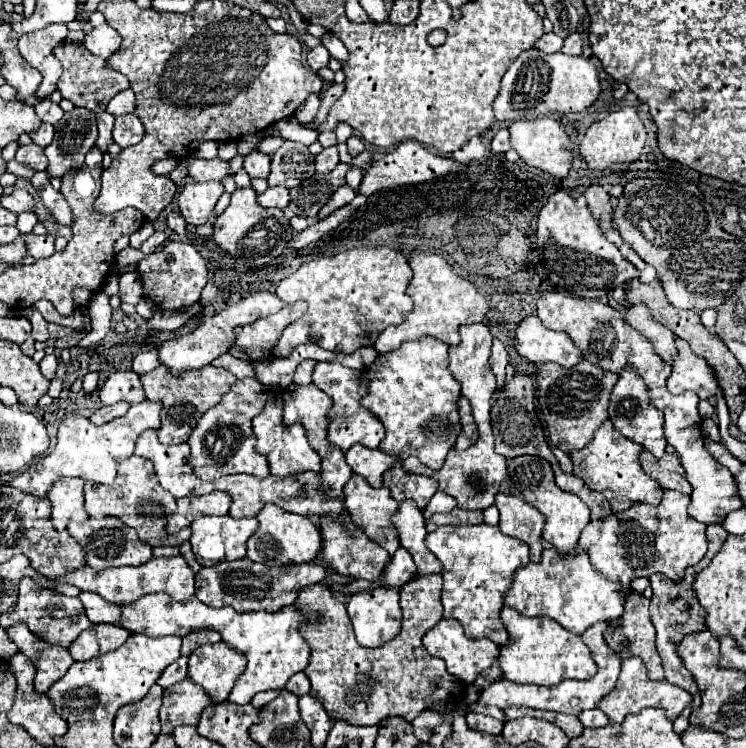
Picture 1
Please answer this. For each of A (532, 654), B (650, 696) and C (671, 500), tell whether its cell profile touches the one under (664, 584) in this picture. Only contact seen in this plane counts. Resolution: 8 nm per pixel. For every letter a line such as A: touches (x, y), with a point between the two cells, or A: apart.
A: apart
B: touches (682, 689)
C: touches (687, 567)

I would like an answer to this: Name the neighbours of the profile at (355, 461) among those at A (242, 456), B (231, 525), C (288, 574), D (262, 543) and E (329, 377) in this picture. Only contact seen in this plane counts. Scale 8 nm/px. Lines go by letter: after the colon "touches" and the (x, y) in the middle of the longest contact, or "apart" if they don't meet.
A: apart
B: apart
C: apart
D: apart
E: touches (362, 445)

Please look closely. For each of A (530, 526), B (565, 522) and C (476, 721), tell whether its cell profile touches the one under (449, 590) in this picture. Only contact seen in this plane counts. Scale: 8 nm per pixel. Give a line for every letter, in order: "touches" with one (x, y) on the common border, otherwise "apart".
A: touches (517, 538)
B: apart
C: apart

